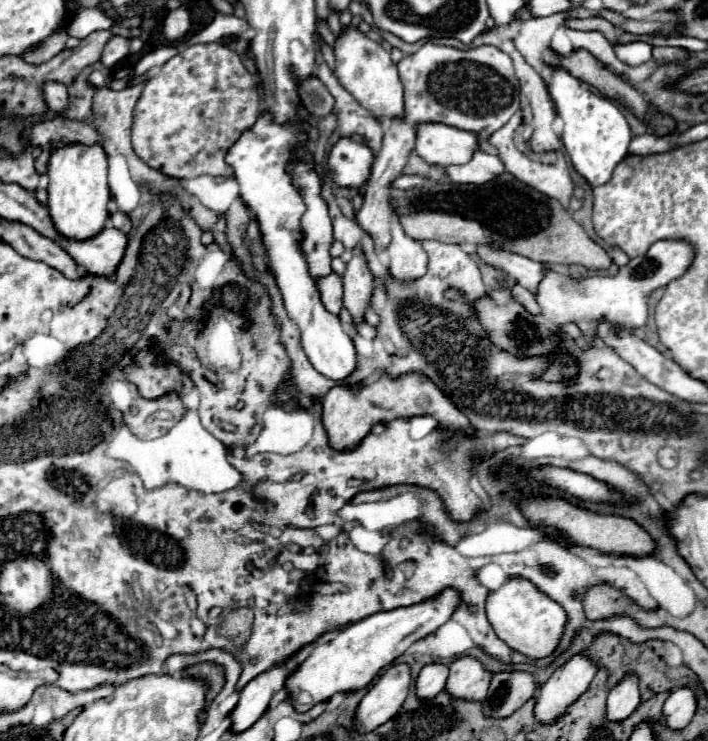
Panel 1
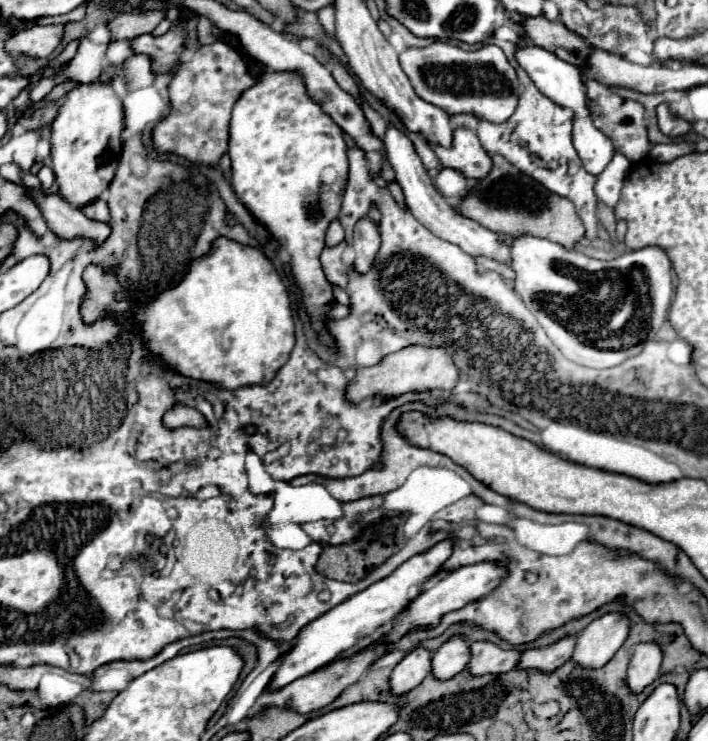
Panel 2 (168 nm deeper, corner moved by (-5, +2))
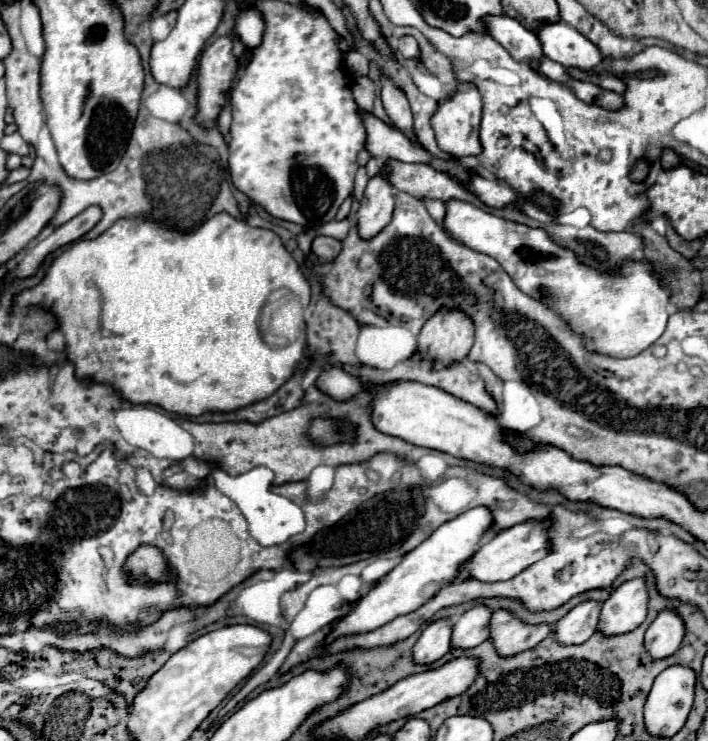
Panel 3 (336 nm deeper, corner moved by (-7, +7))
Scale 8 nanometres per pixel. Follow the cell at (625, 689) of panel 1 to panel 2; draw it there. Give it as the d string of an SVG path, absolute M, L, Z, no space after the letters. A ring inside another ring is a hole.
M638 643L634 647L630 667L628 667L628 685L632 691L642 691L660 675L662 649L658 643Z

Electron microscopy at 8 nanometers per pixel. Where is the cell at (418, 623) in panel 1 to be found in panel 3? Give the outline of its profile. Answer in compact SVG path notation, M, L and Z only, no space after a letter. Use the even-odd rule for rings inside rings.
M532 520L532 522L516 524L516 526L508 528L508 530L498 532L468 562L464 562L464 566L460 568L460 572L464 572L468 578L476 578L480 582L500 582L500 580L514 578L524 568L528 568L530 564L538 562L540 558L544 558L548 554L546 526L548 524L540 524L540 522Z

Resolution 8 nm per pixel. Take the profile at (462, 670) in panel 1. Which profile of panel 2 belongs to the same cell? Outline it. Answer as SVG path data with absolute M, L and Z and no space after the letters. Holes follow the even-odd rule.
M474 641L472 643L472 657L470 657L470 671L474 675L484 675L484 673L504 673L510 671L518 665L522 651L518 649L502 649L496 643L490 641Z

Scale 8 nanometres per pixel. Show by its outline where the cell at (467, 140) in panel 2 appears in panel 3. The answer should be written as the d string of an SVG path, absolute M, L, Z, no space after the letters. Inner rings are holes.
M470 86L468 92L458 92L448 102L440 104L436 114L432 116L432 128L436 132L438 148L452 158L462 156L478 156L482 152L480 144L480 120L482 120L482 98L476 90L476 86Z

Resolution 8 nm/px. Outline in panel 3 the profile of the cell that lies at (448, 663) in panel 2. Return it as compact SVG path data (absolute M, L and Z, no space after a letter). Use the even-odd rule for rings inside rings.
M476 606L464 612L452 626L452 648L468 650L488 638L488 622L492 612L486 606Z

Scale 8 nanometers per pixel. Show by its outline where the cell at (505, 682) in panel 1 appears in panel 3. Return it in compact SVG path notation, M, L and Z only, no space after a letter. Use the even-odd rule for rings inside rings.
M582 602L576 608L572 608L562 620L554 626L554 638L562 646L570 644L584 644L594 632L598 624L600 604L598 602Z

